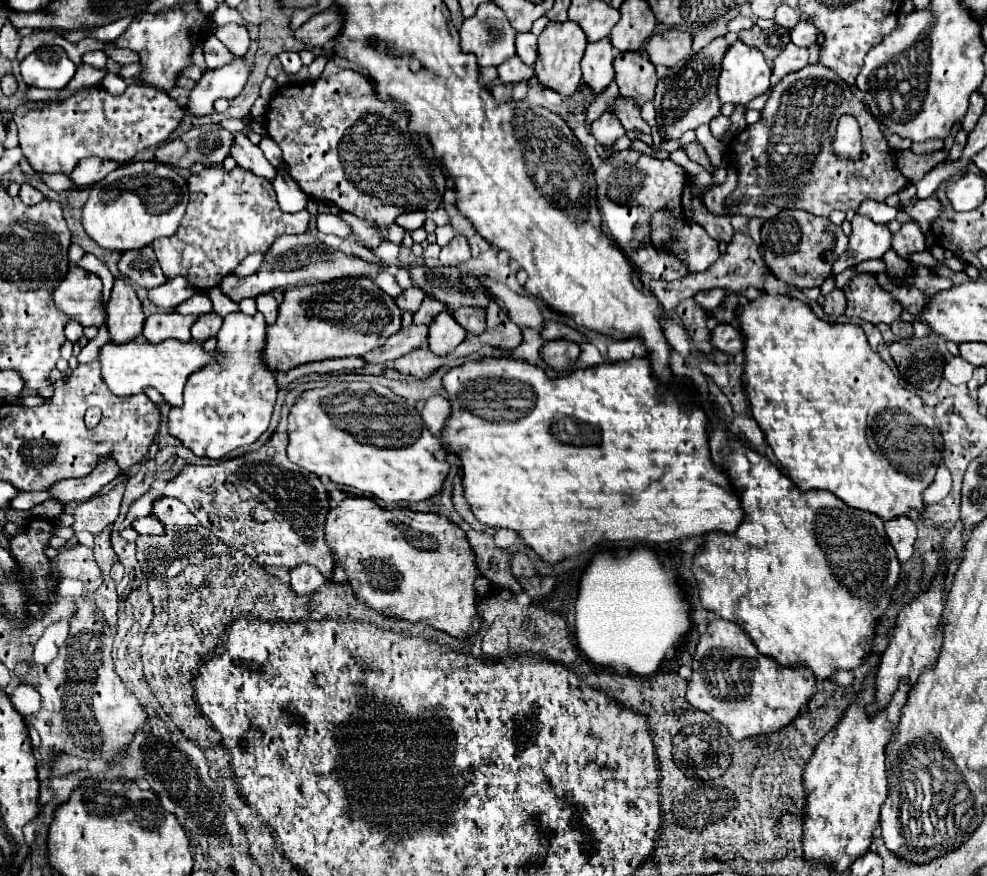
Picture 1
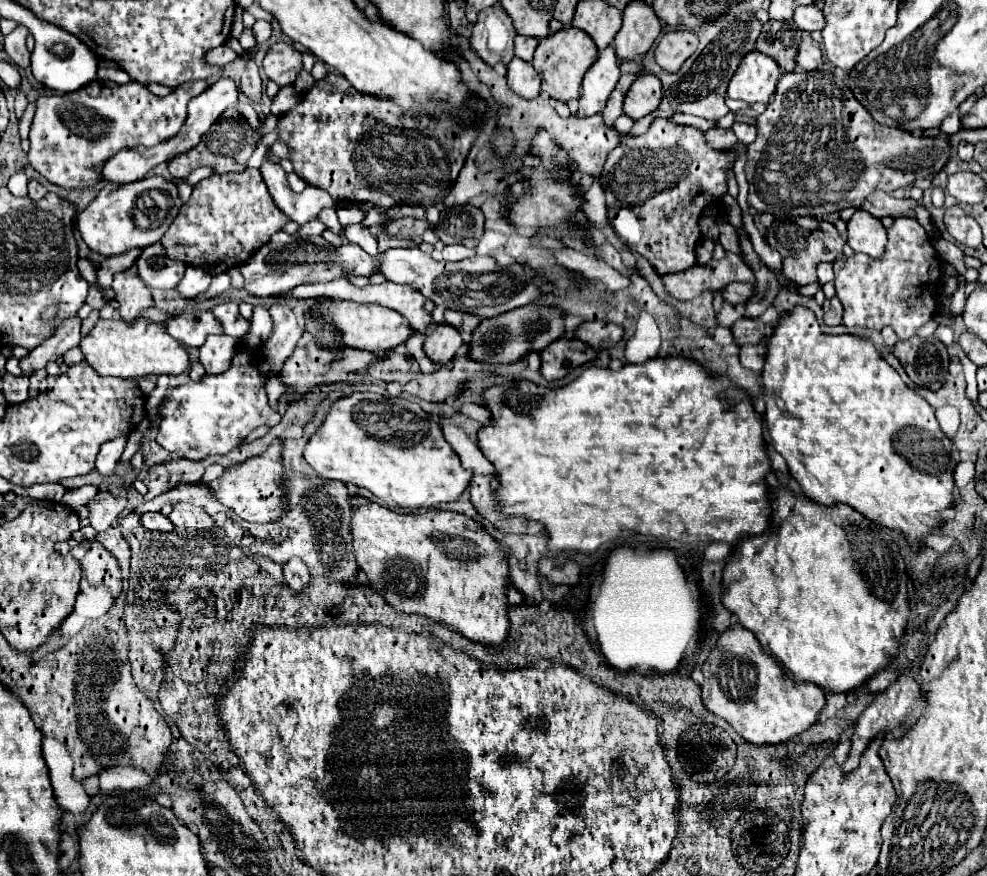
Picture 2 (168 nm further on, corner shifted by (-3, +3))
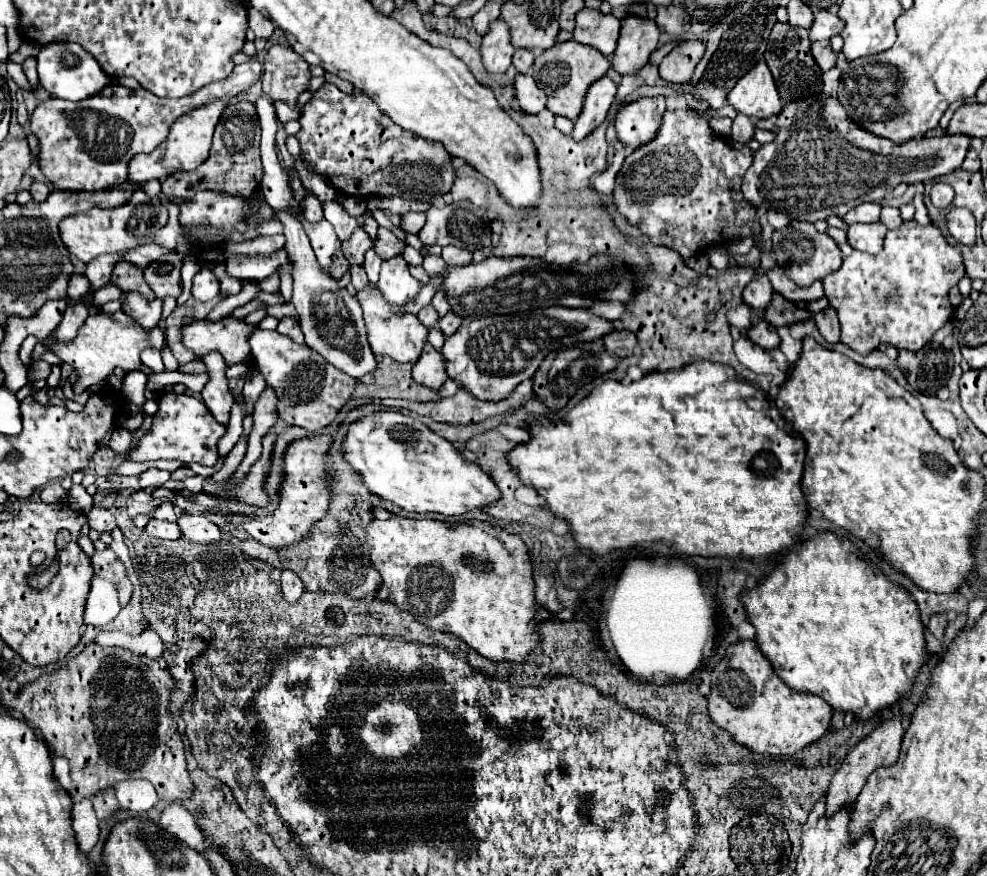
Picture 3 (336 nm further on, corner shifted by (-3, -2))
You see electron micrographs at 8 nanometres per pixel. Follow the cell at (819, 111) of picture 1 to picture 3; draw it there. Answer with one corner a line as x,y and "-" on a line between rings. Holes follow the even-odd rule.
828,95
786,103
776,117
776,127
776,139
754,153
754,163
742,181
742,193
756,207
768,205
810,223
830,215
842,217
864,201
878,203
898,183
924,183
948,175
960,169
970,149
968,135
920,137
896,145
854,125
840,101
-
772,169
780,171
776,183
768,179

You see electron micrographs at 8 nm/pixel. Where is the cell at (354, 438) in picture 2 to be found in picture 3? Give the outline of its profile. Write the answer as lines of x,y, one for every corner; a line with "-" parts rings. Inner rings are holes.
400,411
376,413
352,423
344,441
344,457
364,477
364,483
372,493
412,513
442,513
446,517
454,517
464,515
472,509
482,509
502,497
496,483
482,471
482,467
468,461
460,449
430,431
424,423
414,417
402,415

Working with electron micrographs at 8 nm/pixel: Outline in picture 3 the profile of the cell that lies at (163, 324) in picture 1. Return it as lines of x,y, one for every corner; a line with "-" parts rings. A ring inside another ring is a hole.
226,317
222,321
196,321
182,329
184,345
194,351
198,357
208,355
210,351
218,351
226,365
246,363
250,359
248,333
258,325
248,325
242,319

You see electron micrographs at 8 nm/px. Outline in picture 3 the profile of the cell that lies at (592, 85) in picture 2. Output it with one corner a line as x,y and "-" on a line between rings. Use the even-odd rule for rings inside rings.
606,75
600,81
596,81
586,95
584,101
584,109
574,125
574,133
572,139
574,141
584,141
584,137
588,137
588,133
592,133
596,127
600,127
608,115
608,109
614,101
616,95
616,85
612,83
612,79

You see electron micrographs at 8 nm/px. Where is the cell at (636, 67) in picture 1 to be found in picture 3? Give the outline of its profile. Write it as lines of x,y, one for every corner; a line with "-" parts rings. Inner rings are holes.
644,97
630,105
624,105
614,119
618,141
630,149
646,145
646,141
652,141
652,137
656,137
656,129
660,129
664,111
666,111
664,97
656,99

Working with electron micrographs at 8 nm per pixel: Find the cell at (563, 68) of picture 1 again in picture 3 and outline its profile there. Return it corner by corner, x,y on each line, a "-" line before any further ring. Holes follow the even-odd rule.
566,41
566,43
556,43
552,49
546,49
542,55
534,59
532,77
536,85
546,93
548,109
554,115
562,115
576,121
582,111
588,87
600,77
604,77
608,67
610,67
608,59
600,55
596,49
576,43
576,41

